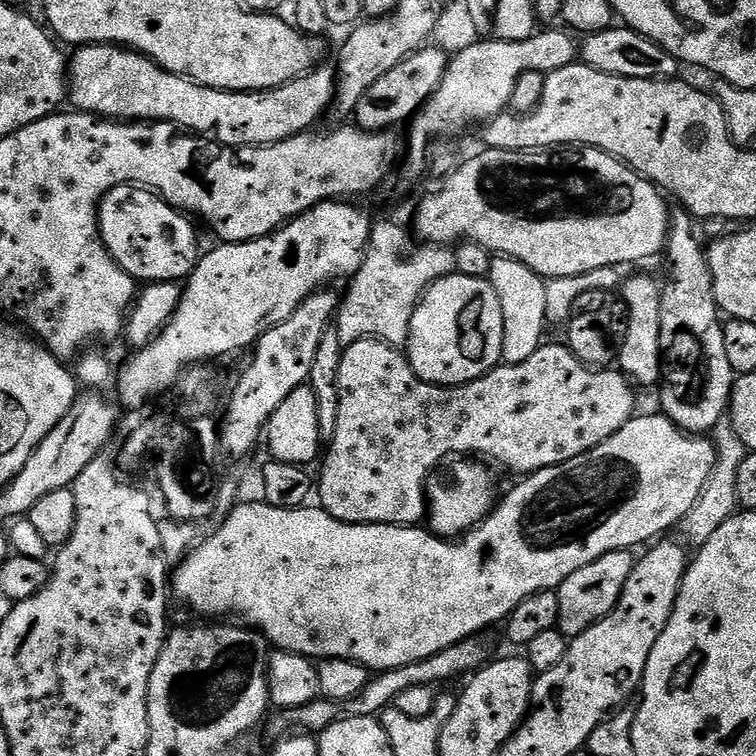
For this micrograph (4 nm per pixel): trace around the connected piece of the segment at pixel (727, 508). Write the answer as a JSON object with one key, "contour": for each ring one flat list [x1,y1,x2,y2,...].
{"contour":[[725,418,718,422,718,426,714,429,714,443,716,457,710,478,706,478,706,486,702,486,694,506,682,521,682,529,684,528,683,543,688,546,693,544,693,549,696,550,700,549,706,542,710,542,710,538,714,538,714,530,718,530,718,526,722,526,738,512,738,497,736,495,738,466,742,466,746,449,742,438,738,438,738,434,732,429,731,419]]}

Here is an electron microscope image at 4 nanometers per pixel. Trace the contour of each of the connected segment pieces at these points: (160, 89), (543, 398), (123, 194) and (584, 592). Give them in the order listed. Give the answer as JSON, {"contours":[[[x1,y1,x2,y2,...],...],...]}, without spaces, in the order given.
{"contours":[[[86,44,86,45,77,47,75,49,75,51,73,51,73,52,76,52,76,53,74,53,73,56,70,56,70,59,67,61,67,65,68,65,68,96,70,97,70,104,71,104,71,100,72,100,71,107,73,109,76,109,76,110,79,110,82,112,91,112,93,116,98,116,98,117,101,117,106,120,114,120,117,122,167,122,170,124,177,125,181,129,187,130,189,133,192,133,192,134,205,134,204,132,213,132,213,134,216,135,217,138,221,140,221,142,222,142,221,145,231,146,237,150,239,150,245,146,259,146,261,144,276,144,280,140,285,140,286,138,290,138,291,136,297,136,298,133,300,133,300,132,309,131,309,129,311,129,313,127,313,125,315,125,312,123,314,123,315,120,318,119,320,115,323,114,323,112,327,113,329,111,329,108,332,105,332,97,335,95,335,92,336,92,335,71,333,71,333,69,331,67,324,68,325,66,317,67,315,70,306,73,305,76,298,77,298,79,296,79,296,80,288,80,280,88,271,88,270,90,266,90,265,92,219,92,218,89,216,89,216,88,203,88,203,86,201,86,200,84,196,84,192,80,189,80,187,76,175,76,173,74,173,72,168,72,165,70,165,68,159,68,158,65,156,63,154,63,153,60,151,58,149,58,148,56,143,56,143,54,140,52,134,52,129,49,119,47,114,44]],[[359,340,347,345,341,354,341,366,338,369,337,428,334,430,332,439,323,453,322,461,324,460,324,465,320,468,320,476,318,472,319,507,329,512,334,518,338,518,347,524,416,526,426,516,428,479,451,456,456,458,479,458,497,469,499,469,498,467,509,468,512,472,520,472,519,474,531,474,540,472,543,468,570,462,570,458,578,458,582,454,594,450,602,442,606,442,606,438,618,434,618,430,622,430,622,426,626,426,626,422,632,419,637,411,635,392,637,389,634,387,633,381,619,370,608,372,612,370,597,370,588,367,563,343,548,343,541,343,539,350,534,354,530,354,530,358,526,358,526,362,518,362,517,364,501,363,499,366,491,368,485,376,480,376,478,379,470,381,469,384,454,384,451,386,431,384,425,380,420,380,414,374,411,366,408,365,407,355,403,351,382,343,381,340]],[[135,184,111,188,98,205,98,219,106,250,118,267,137,282,145,285,184,282,200,261,202,247,196,241,193,221,147,188]],[[631,551,611,552,602,554,590,566,582,566,582,570,574,570,570,578,560,583,558,589,558,618,560,633,569,638,581,636,590,626,597,624,602,618,606,618,616,608,620,600,622,590,626,586,626,578,630,578,634,556]]]}

